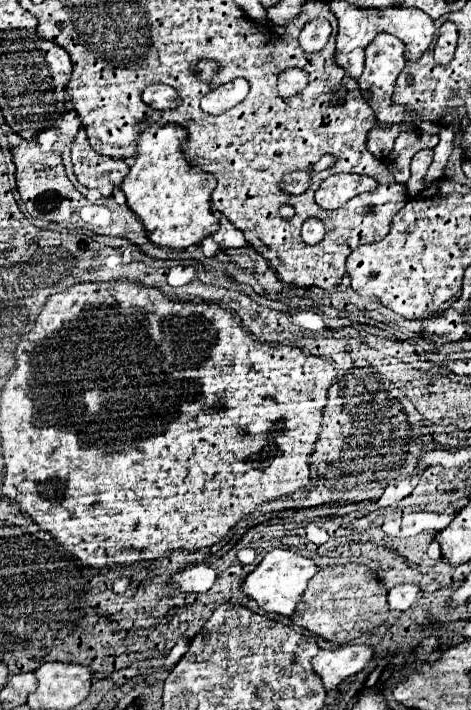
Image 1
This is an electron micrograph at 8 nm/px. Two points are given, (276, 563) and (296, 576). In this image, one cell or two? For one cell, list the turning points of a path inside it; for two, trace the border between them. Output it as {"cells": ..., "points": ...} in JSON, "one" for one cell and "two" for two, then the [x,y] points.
{"cells":"one","points":[[286,568]]}

